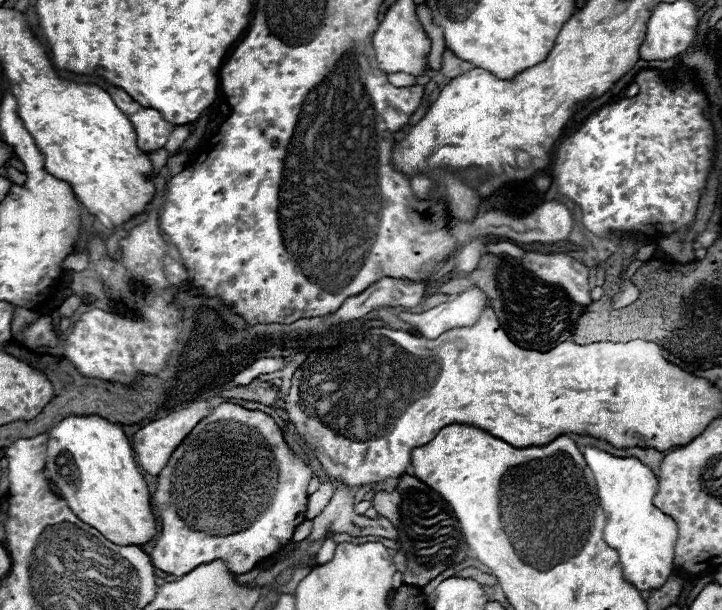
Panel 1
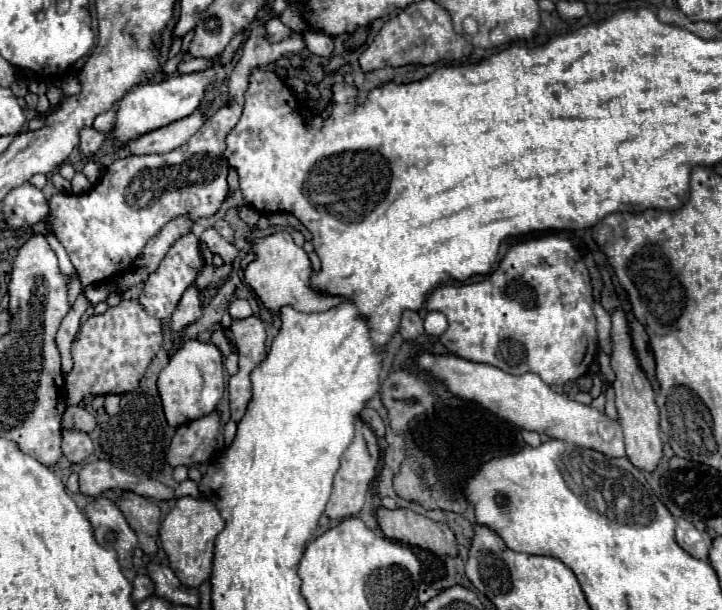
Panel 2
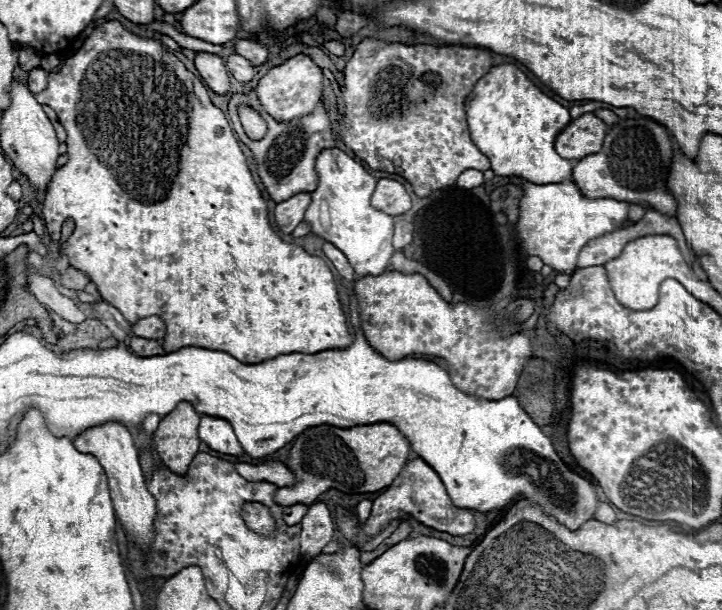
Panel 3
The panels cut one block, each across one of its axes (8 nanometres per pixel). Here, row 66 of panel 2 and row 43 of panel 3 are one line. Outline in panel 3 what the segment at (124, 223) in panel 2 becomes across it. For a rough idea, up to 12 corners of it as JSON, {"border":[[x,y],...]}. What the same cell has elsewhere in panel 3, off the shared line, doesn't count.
{"border":[[236,40],[236,54],[260,66],[268,58],[266,46]]}

